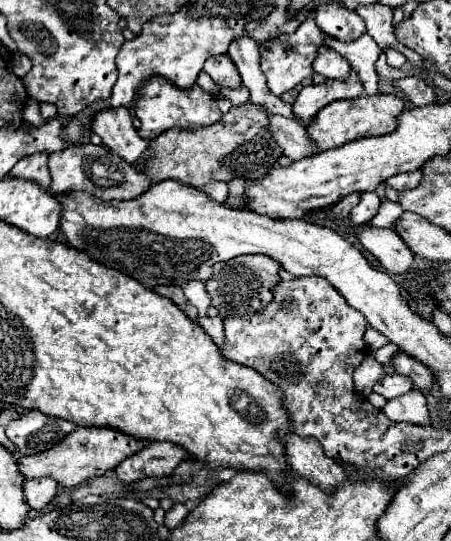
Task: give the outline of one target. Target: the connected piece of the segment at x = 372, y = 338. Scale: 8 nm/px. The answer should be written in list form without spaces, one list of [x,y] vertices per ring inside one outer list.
[[[367,326],[367,330],[365,330],[365,342],[367,342],[369,350],[377,350],[377,348],[389,344],[389,340],[385,336],[381,336],[381,332],[373,330],[371,326]]]

